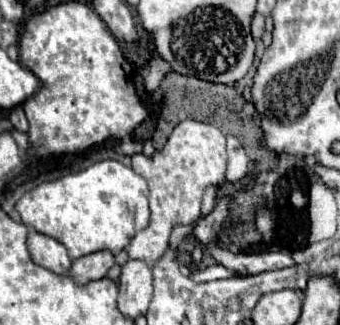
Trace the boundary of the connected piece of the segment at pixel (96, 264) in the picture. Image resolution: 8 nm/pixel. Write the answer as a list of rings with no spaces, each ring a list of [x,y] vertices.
[[[107,250],[95,252],[95,254],[73,260],[73,266],[67,272],[67,276],[71,276],[75,284],[89,284],[91,280],[101,280],[113,264],[115,264],[115,258],[111,252]]]

